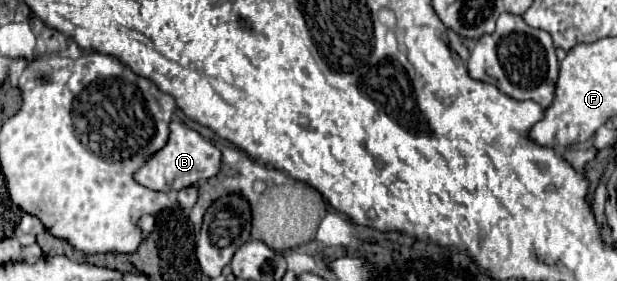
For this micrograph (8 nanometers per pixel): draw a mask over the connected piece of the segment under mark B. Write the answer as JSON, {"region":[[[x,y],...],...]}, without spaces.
{"region":[[[171,121],[169,123],[169,139],[167,145],[163,149],[159,149],[155,155],[151,155],[147,159],[145,165],[141,165],[135,173],[133,179],[139,185],[145,185],[149,189],[155,191],[167,191],[167,189],[183,189],[187,185],[199,183],[201,179],[209,179],[211,175],[215,175],[215,171],[219,171],[219,149],[215,145],[211,145],[207,139],[203,139],[195,129],[183,125],[181,121]]]}

